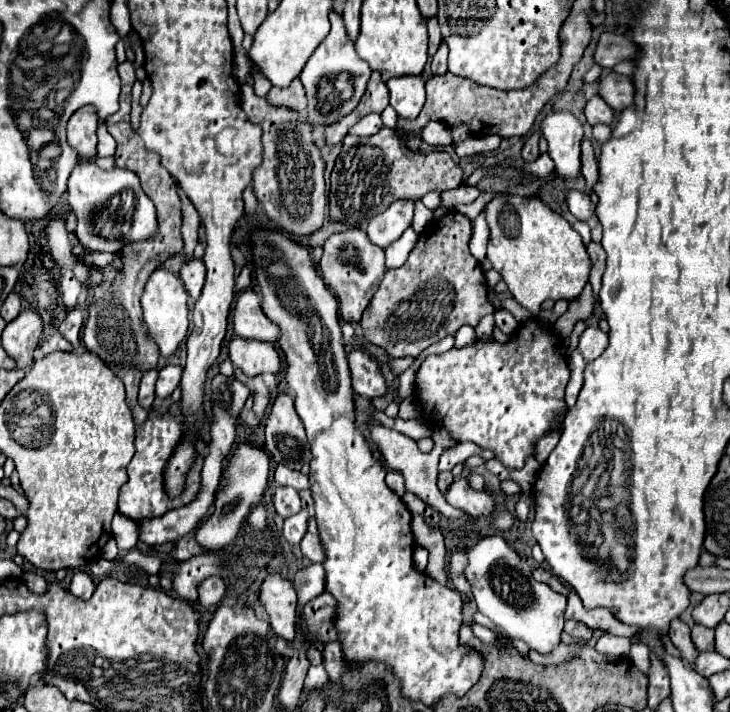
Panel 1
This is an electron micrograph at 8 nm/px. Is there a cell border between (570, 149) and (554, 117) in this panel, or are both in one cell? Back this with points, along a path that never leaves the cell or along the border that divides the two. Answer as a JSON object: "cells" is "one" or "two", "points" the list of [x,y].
{"cells":"one","points":[[557,136]]}

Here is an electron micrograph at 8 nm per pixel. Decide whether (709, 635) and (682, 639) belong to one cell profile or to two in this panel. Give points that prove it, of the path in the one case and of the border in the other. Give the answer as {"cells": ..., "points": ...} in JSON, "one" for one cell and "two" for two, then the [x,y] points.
{"cells":"two","points":[[692,628],[691,638],[695,643],[696,649],[700,653]]}

